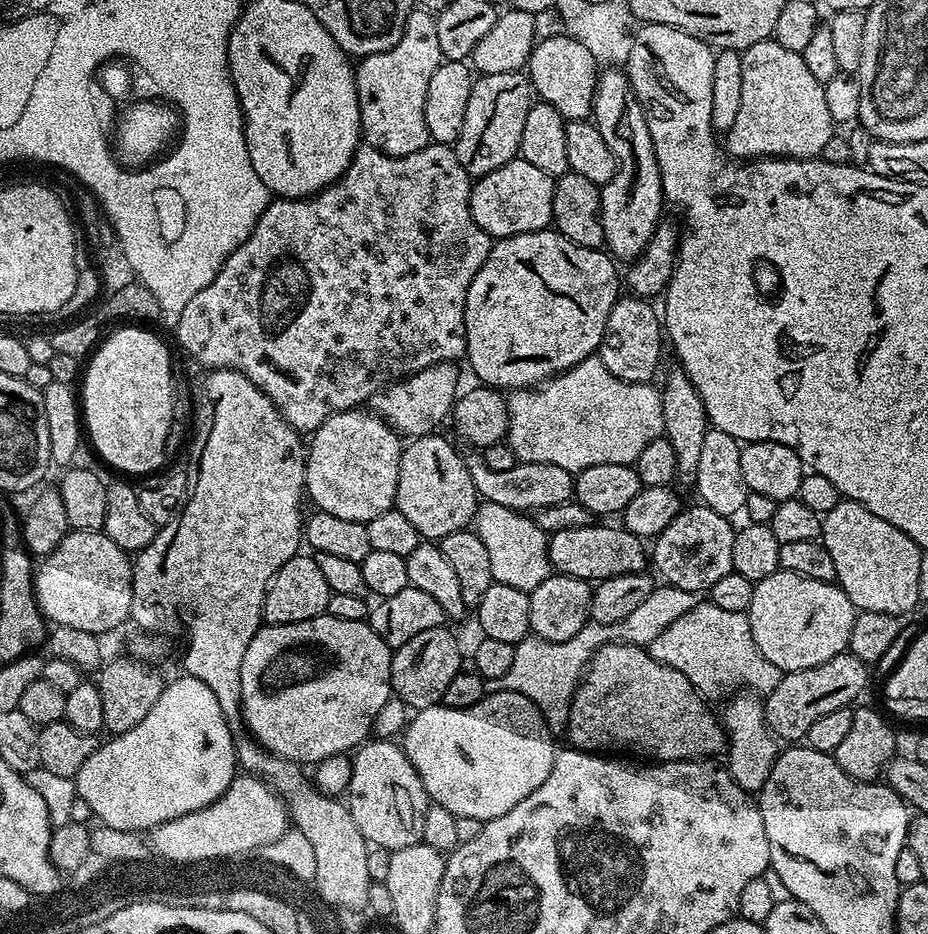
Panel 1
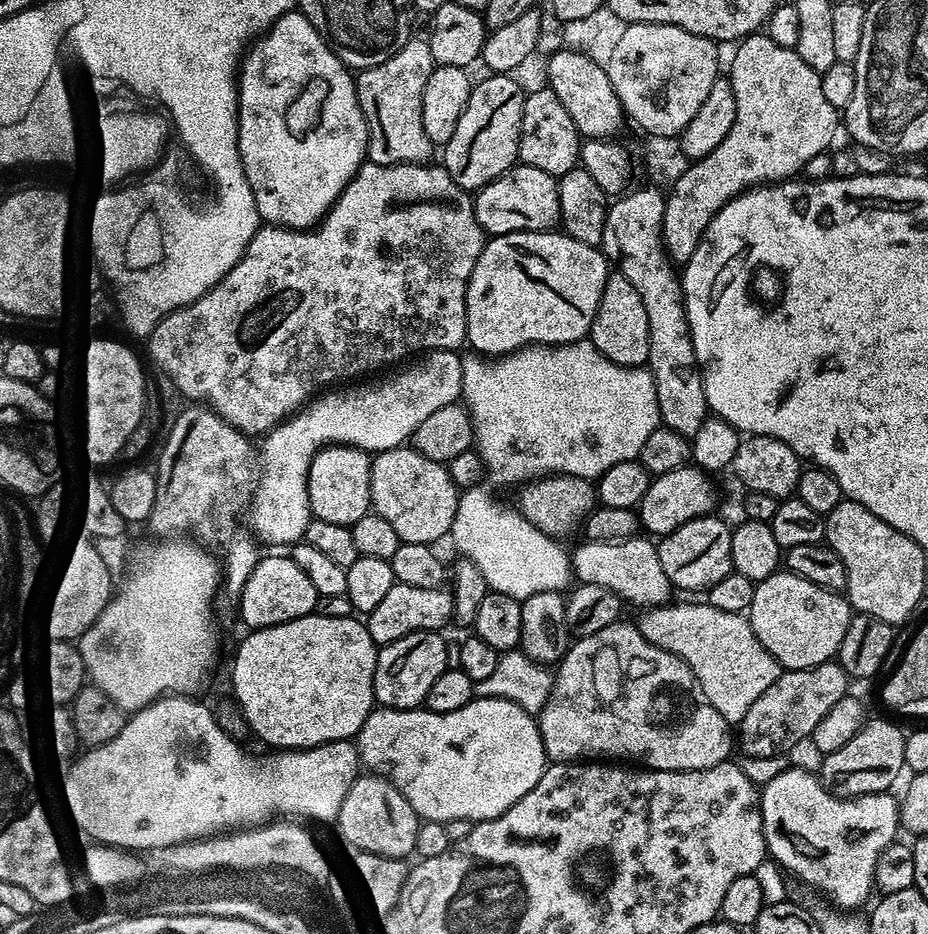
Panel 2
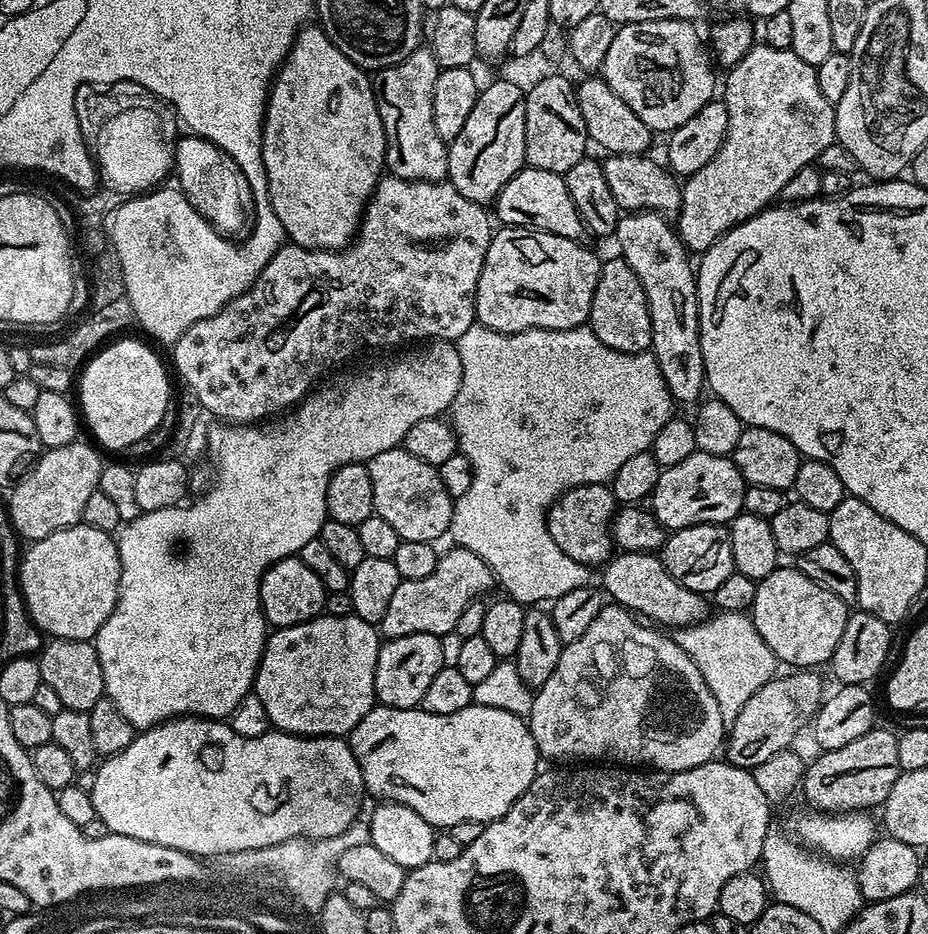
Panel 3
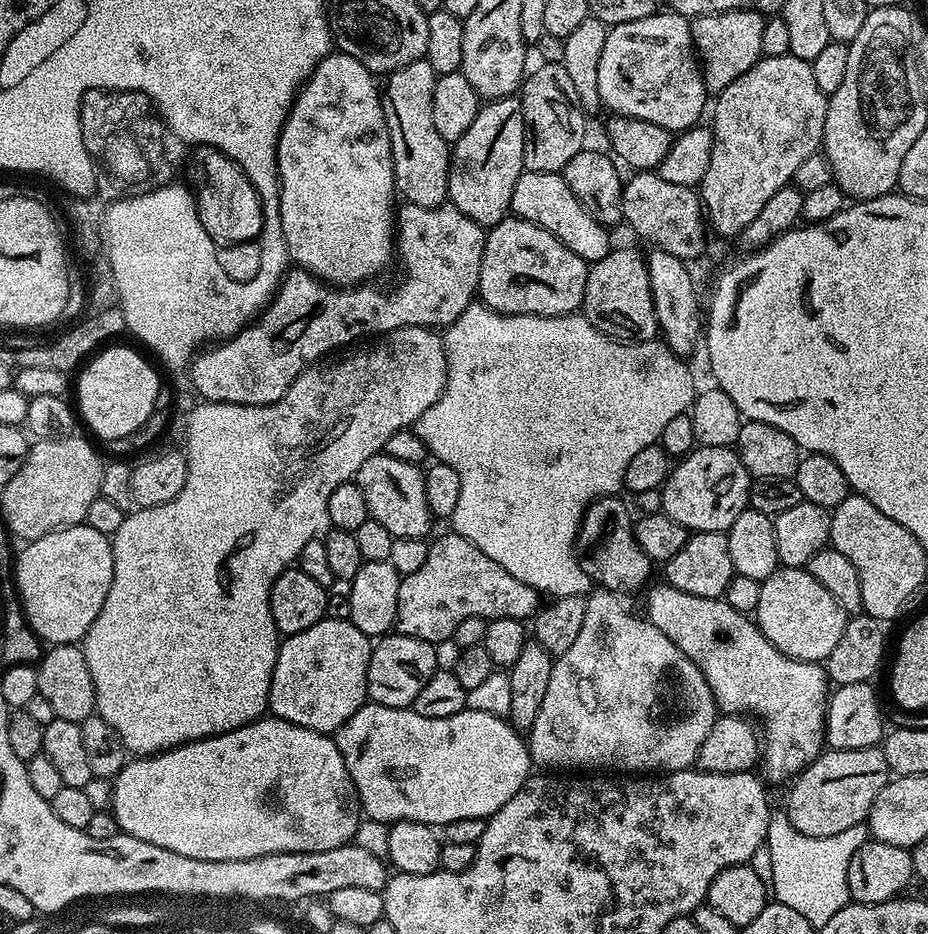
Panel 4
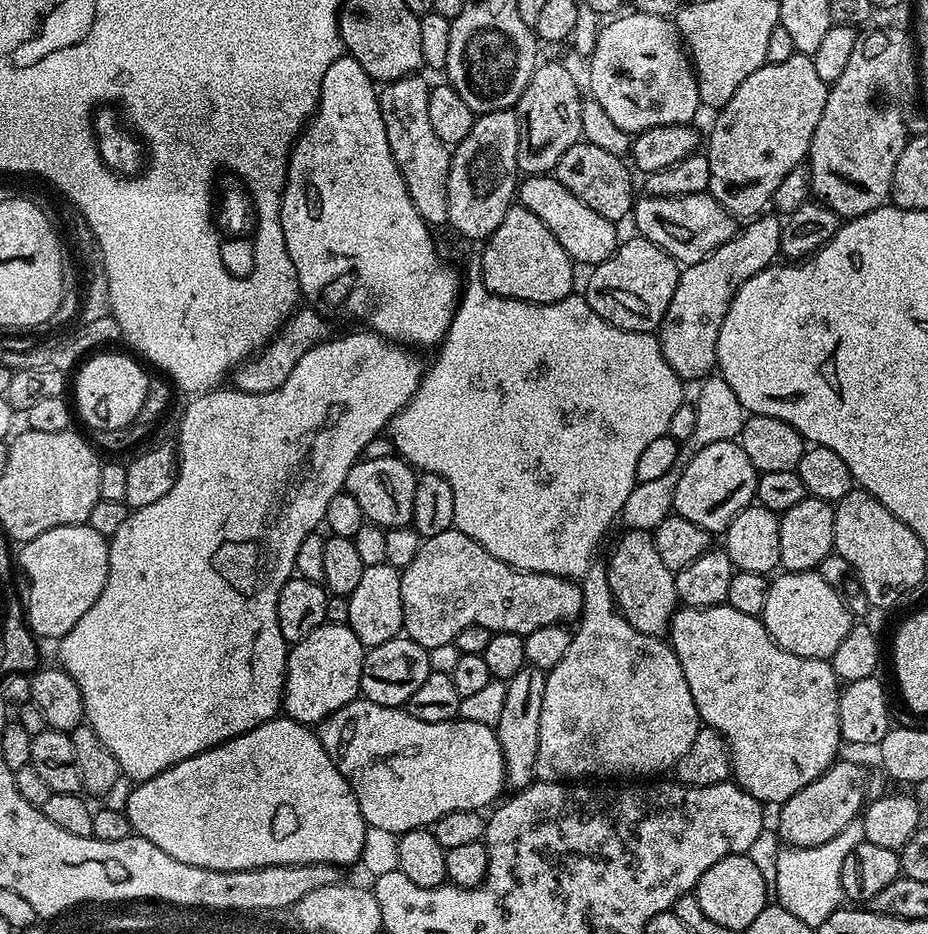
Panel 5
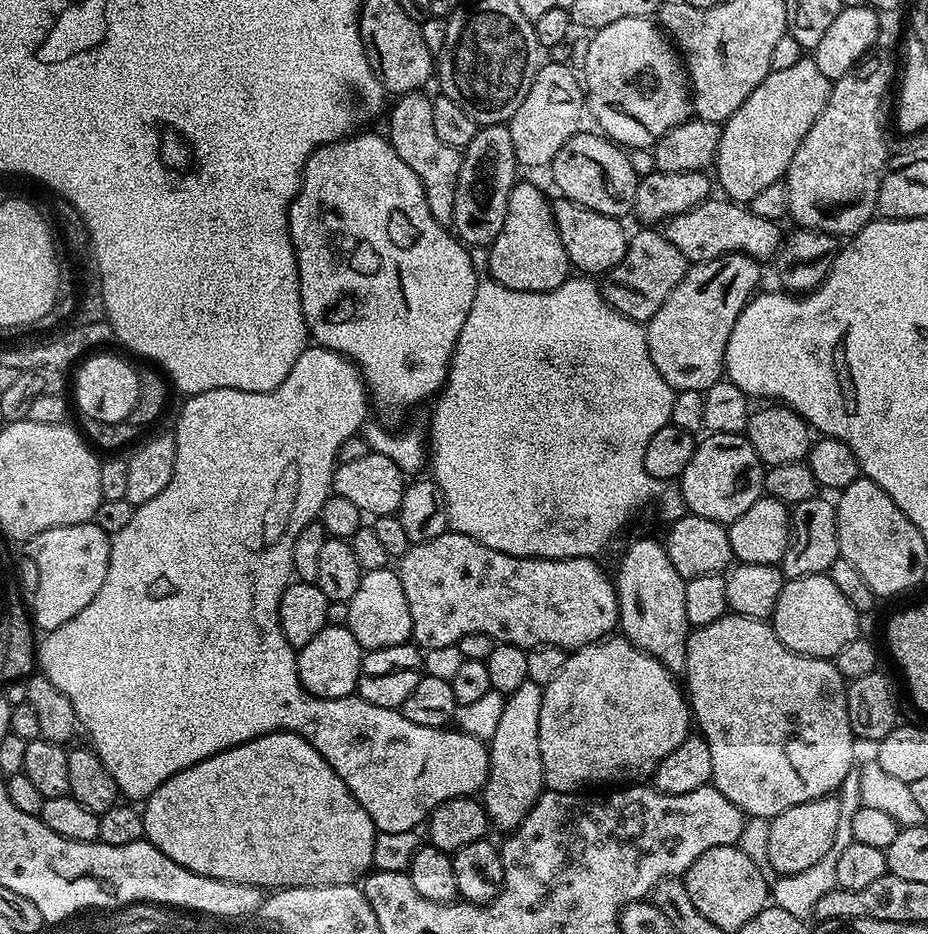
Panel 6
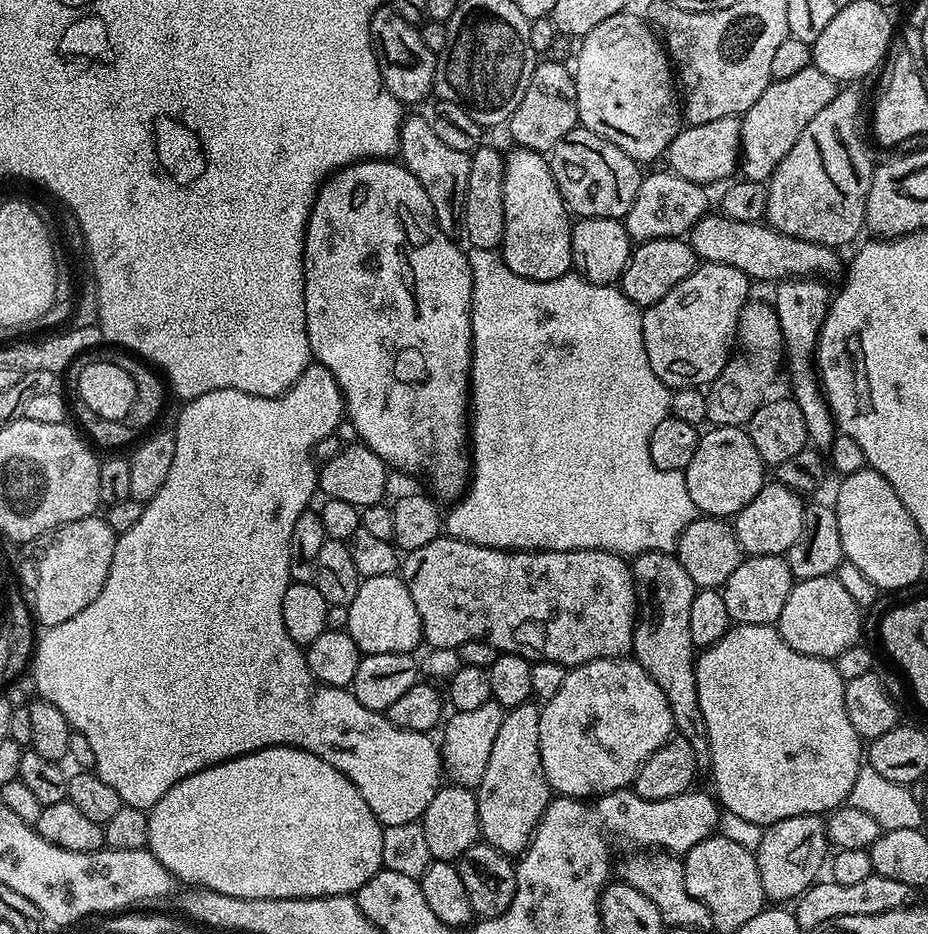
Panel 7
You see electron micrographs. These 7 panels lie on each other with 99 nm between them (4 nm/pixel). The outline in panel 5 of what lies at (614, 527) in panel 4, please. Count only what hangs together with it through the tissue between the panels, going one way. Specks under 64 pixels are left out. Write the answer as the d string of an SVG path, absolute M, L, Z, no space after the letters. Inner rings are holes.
M629 528L621 531L620 541L612 548L612 557L606 560L608 581L612 595L616 597L616 607L639 632L649 632L651 636L663 637L669 631L672 616L678 607L676 594L676 573L662 562L652 541L652 532L642 528Z

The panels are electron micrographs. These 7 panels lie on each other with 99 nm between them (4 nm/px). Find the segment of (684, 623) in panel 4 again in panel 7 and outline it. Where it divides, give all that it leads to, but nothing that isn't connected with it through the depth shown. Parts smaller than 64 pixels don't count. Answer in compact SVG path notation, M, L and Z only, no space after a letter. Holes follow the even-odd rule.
M736 624L729 627L728 633L718 638L718 642L714 642L697 655L698 706L708 727L708 756L710 761L712 760L712 780L716 783L714 792L727 811L738 814L738 818L746 818L746 822L767 826L782 822L782 818L827 814L847 801L850 786L854 786L854 778L858 778L858 770L862 767L862 741L854 730L854 725L850 723L850 714L846 714L845 683L832 660L807 656L794 650L780 637L779 627L770 624Z

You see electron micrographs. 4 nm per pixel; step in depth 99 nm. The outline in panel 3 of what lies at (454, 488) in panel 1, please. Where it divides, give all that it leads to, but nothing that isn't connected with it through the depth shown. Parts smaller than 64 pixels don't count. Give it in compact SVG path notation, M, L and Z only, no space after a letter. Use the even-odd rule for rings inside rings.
M403 446L382 450L367 461L372 487L372 507L375 515L386 518L394 530L398 530L401 540L432 544L452 526L453 496L442 486L442 478L437 465L427 464Z

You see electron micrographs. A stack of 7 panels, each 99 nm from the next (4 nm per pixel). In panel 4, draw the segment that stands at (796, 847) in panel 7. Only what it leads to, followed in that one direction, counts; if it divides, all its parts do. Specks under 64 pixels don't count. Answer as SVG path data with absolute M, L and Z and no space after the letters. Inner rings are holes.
M879 747L821 751L820 755L791 781L792 789L788 792L786 815L790 818L794 830L810 838L830 838L834 834L842 834L842 830L850 830L850 826L858 826L867 821L874 806L874 798L878 798L878 790L882 790L882 786L886 786L889 779L890 769Z

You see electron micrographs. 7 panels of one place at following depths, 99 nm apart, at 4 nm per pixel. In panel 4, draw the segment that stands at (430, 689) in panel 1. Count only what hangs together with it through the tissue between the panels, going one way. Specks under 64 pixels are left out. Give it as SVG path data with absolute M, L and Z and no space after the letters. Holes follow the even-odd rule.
M389 634L379 637L372 645L370 662L366 670L368 700L374 704L391 708L411 708L414 698L422 691L422 686L438 670L437 649L416 636Z

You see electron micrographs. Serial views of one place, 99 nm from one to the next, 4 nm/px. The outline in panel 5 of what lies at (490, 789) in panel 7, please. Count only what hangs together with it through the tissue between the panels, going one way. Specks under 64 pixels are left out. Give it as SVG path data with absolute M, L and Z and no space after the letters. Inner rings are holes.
M525 666L506 681L506 702L502 718L494 725L504 755L504 775L509 789L519 790L536 780L538 726L542 718L542 694L546 694L546 674L541 668Z

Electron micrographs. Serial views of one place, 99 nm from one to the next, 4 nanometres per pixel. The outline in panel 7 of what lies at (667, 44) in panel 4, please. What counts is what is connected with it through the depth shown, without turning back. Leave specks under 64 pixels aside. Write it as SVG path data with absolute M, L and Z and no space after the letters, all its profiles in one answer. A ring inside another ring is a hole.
M625 10L619 12L614 18L606 18L606 22L602 22L602 26L594 26L594 30L590 30L590 34L583 36L579 41L580 53L577 51L574 56L574 75L576 78L576 93L578 94L579 123L594 134L614 142L614 146L622 149L631 160L645 162L644 160L656 160L659 156L661 159L667 153L672 139L680 133L682 127L682 104L678 99L678 84L674 79L674 65L669 60L668 53L659 35L641 17L640 21L638 17L631 16L630 13L631 11Z

